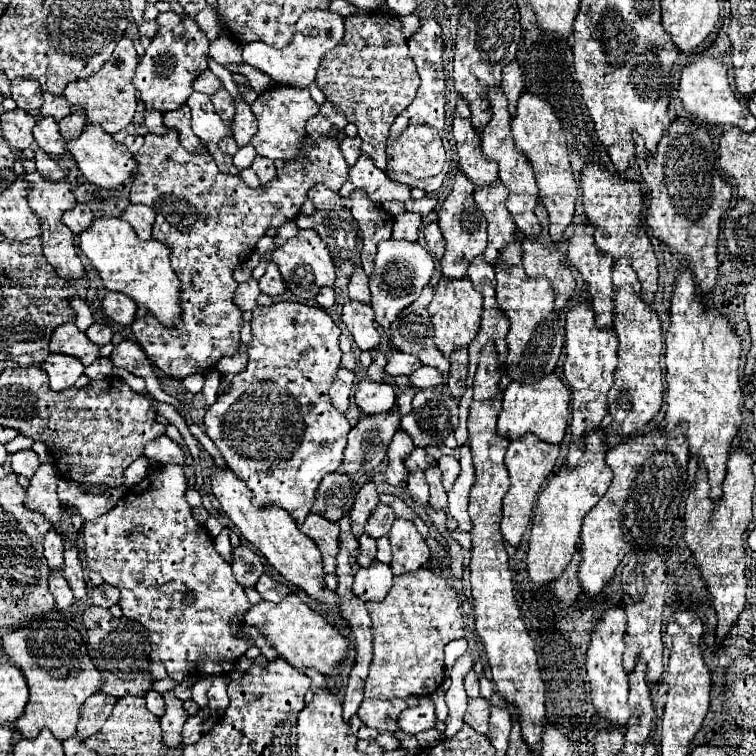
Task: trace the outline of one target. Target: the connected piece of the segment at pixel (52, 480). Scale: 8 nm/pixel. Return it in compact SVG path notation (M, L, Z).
M45 463L37 469L31 479L31 487L27 489L27 509L43 513L53 525L59 523L63 515L63 507L57 497L57 481L59 473L51 463Z

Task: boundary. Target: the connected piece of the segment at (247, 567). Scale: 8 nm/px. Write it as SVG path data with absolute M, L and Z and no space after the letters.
M239 545L237 549L233 549L233 575L243 587L255 587L257 579L263 575L259 555L253 553L247 545Z

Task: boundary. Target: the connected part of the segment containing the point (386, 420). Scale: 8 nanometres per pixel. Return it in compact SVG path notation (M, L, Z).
M395 407L387 413L377 413L375 417L365 415L351 429L343 467L353 483L357 483L367 469L377 467L387 457L387 445L391 443L395 431L399 431L399 421L401 413Z

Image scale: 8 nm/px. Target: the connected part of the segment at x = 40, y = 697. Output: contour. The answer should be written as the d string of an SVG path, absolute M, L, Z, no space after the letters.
M47 619L39 623L37 629L23 627L7 631L3 633L1 641L3 651L11 663L21 669L29 687L29 703L25 713L15 721L17 731L25 739L35 739L41 727L47 727L61 741L73 737L81 705L101 687L101 673L89 659L81 633L73 627L73 623L67 623L65 619Z

